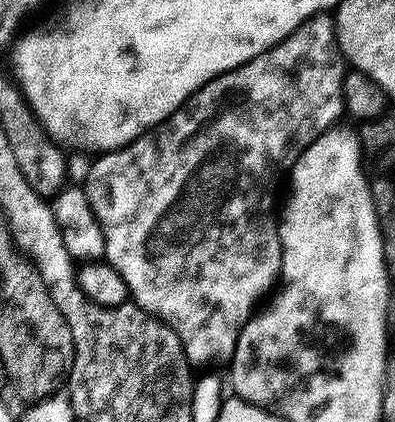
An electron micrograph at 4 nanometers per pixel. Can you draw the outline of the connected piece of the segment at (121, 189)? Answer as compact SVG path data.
M316 17L301 19L279 39L270 41L253 55L247 55L235 64L234 71L240 74L237 79L224 79L221 83L208 81L197 87L195 91L191 91L169 115L157 123L153 131L143 135L136 143L130 144L126 150L105 159L91 172L93 175L88 180L85 178L80 184L82 204L84 203L88 219L100 230L97 231L98 238L106 245L108 267L117 271L136 290L138 310L144 320L171 340L177 355L184 363L191 390L197 396L220 394L223 396L225 394L223 391L227 392L231 388L236 350L240 339L244 336L244 331L254 318L252 306L272 286L273 288L277 286L276 274L281 274L282 271L282 247L278 242L277 232L276 235L272 232L272 215L268 212L268 198L272 195L272 186L275 185L280 170L291 161L292 154L296 151L296 143L301 143L304 147L309 146L308 148L319 143L324 131L338 114L336 103L345 102L348 86L353 79L357 78L358 72L351 56L346 52L341 40L333 32L332 35L328 32L327 25L319 23Z

